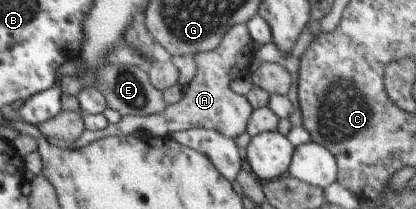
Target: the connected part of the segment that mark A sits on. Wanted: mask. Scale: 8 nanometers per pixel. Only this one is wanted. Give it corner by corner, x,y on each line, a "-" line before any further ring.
245,24
232,26
214,51
193,54
196,72
193,80
182,89
183,99
180,102
168,105
166,110
156,115
124,115
118,123
108,123
108,127
104,129
84,129
82,135
72,143
71,148
80,149
103,137
125,136
146,129
152,136
165,138
189,129
206,128
218,130
223,136
234,140
246,131
248,118
254,109
246,96
230,89
230,81
237,77
247,77
252,72
255,55
253,42

